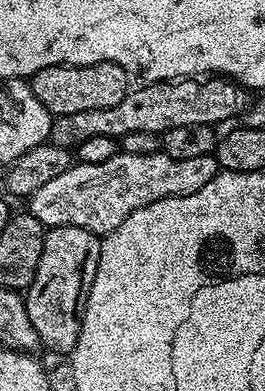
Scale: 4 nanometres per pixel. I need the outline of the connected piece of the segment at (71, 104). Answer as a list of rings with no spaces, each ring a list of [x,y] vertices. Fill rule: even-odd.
[[[99,62],[85,66],[42,68],[37,74],[32,75],[30,85],[42,108],[46,108],[54,116],[59,116],[74,112],[94,112],[98,108],[114,108],[114,104],[122,104],[130,89],[128,81],[128,71],[123,70],[118,64]]]

